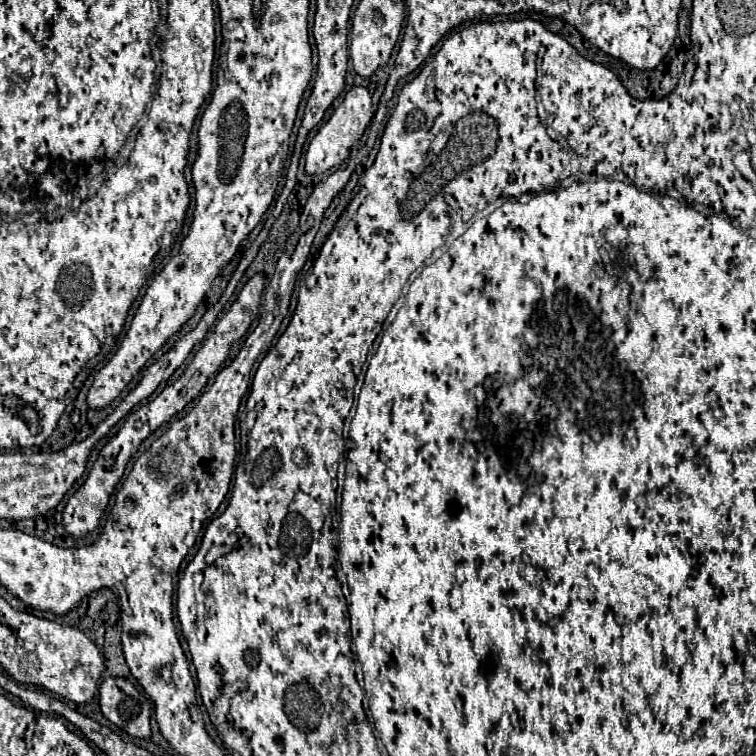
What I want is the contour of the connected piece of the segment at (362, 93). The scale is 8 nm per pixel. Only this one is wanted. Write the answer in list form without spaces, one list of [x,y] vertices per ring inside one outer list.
[[[352,87],[346,93],[342,105],[336,109],[336,113],[332,113],[332,117],[320,127],[320,131],[308,143],[308,149],[306,149],[306,173],[308,175],[322,175],[328,169],[332,169],[334,165],[340,165],[350,155],[350,149],[364,135],[366,125],[370,123],[372,115],[374,115],[374,109],[372,109],[372,97],[370,97],[368,89],[366,87]]]

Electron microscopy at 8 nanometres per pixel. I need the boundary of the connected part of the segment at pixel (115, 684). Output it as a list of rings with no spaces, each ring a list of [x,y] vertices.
[[[104,679],[100,685],[100,707],[104,717],[128,735],[150,737],[150,701],[128,679]]]

